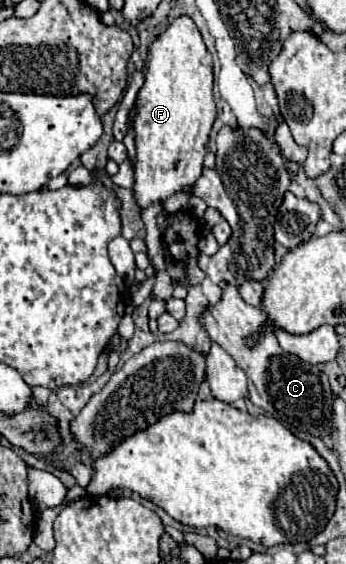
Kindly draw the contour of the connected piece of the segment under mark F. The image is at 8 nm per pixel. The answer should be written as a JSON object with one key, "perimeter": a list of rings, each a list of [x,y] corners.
{"perimeter":[[[177,17],[151,45],[151,55],[145,65],[145,83],[137,95],[137,115],[133,119],[137,163],[135,163],[135,201],[141,209],[153,203],[163,203],[167,197],[189,189],[203,171],[203,157],[207,153],[209,131],[215,121],[215,99],[213,99],[213,69],[207,63],[207,49],[189,17]]]}

